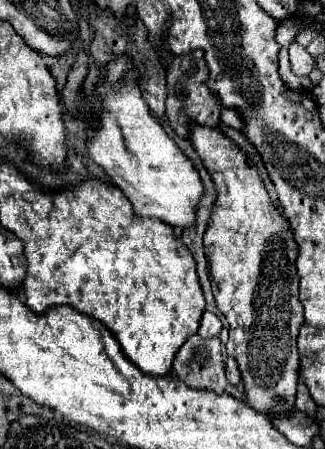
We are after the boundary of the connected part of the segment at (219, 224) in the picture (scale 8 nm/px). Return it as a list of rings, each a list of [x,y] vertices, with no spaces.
[[[192,125],[192,137],[188,137],[188,141],[198,151],[218,193],[208,229],[204,233],[204,253],[208,259],[208,275],[216,305],[230,327],[226,351],[236,359],[240,367],[248,405],[260,413],[268,413],[274,409],[272,399],[276,395],[286,397],[290,403],[296,395],[296,379],[300,367],[296,337],[304,321],[302,305],[298,301],[298,273],[294,265],[298,255],[296,241],[292,237],[292,229],[288,229],[288,219],[272,205],[270,195],[256,169],[250,165],[246,153],[230,137],[226,137],[220,127],[208,129],[206,125]]]

